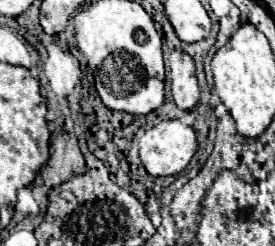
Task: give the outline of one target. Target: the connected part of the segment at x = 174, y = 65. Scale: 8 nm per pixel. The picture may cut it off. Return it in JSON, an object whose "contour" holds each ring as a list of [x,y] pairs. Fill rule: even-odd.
{"contour":[[[172,50],[170,54],[170,72],[172,72],[172,98],[174,104],[182,110],[196,106],[200,98],[200,88],[194,74],[194,58],[182,50]]]}

